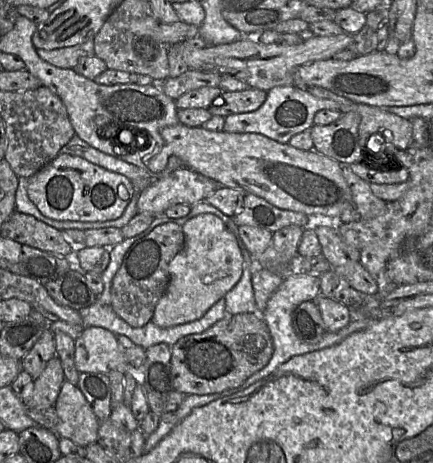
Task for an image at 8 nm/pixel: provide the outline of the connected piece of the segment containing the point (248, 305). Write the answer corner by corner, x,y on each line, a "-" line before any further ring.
243,255
244,266
237,284
225,294
226,314
258,313
251,280
253,256

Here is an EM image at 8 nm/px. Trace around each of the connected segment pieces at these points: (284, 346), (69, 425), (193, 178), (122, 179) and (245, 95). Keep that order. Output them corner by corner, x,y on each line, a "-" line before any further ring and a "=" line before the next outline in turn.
291,273
283,278
283,282
268,300
265,310
259,313
266,322
272,337
274,347
272,357
264,368
254,373
245,381
245,386
267,377
293,356
318,350
318,344
306,343
296,335
293,327
293,313
300,303
304,301
315,301
319,295
320,279
314,274
=
63,382
54,408
59,418
57,435
83,447
97,442
100,420
76,385
=
181,168
168,176
155,180
138,196
137,212
155,217
165,213
173,204
193,205
204,201
219,184
194,170
=
64,152
28,179
27,190
30,200
44,216
80,222
119,218
135,194
132,182
126,176
=
249,87
241,91
222,91
208,110
212,115
226,117
230,114
246,113
257,110
267,98
267,91

